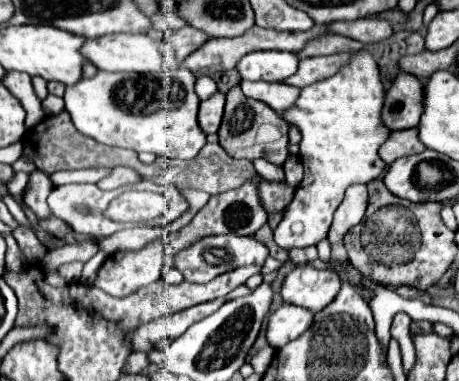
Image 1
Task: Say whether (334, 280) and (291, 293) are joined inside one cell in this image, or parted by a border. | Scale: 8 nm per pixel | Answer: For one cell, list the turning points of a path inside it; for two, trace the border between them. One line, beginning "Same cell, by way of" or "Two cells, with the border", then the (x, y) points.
Same cell, by way of (298, 294)

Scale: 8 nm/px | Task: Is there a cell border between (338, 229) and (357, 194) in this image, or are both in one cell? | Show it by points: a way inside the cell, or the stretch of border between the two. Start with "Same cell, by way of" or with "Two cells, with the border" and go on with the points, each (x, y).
Same cell, by way of (346, 223)

